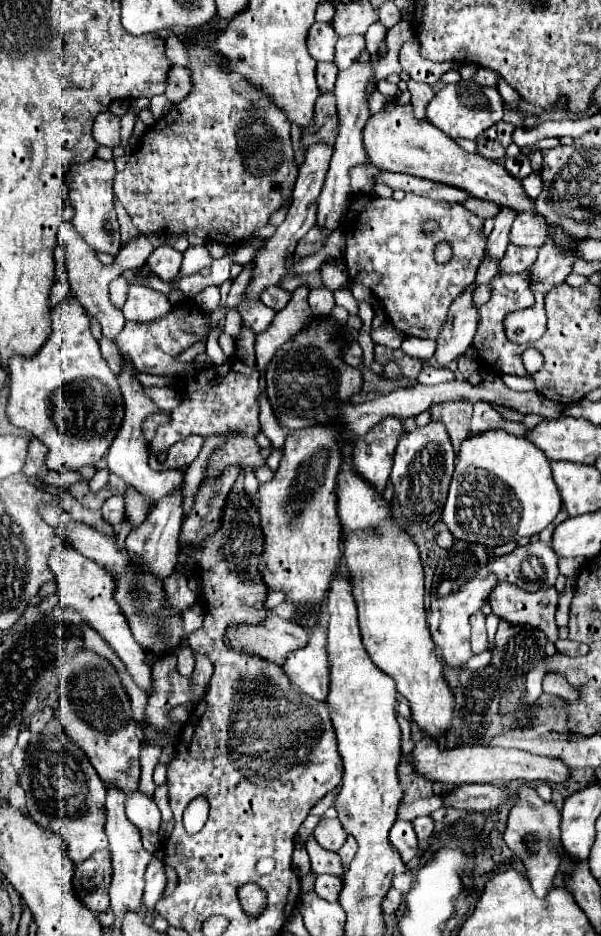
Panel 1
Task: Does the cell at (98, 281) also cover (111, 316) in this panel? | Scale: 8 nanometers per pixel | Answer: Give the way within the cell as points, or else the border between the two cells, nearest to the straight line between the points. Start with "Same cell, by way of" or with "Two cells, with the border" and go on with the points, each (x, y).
Same cell, by way of (102, 297)

